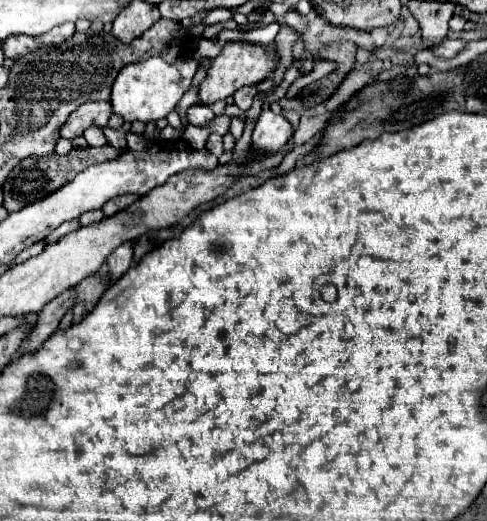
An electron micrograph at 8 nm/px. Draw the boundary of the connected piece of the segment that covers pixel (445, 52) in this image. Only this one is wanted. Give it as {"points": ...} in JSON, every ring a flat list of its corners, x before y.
{"points":[[447,38,447,40,443,40,439,46,433,46,431,50,439,56,439,58,453,58,455,54,459,54,463,48,465,48,465,40,461,40,461,38,457,38,457,40,451,40,451,38]]}

